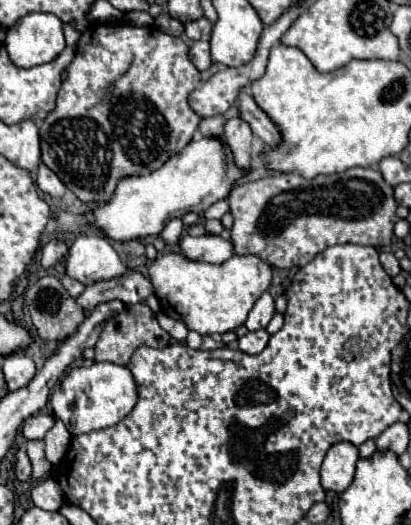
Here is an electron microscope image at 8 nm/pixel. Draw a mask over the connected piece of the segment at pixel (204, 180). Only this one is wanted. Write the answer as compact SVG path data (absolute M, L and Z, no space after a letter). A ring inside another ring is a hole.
M202 135L200 139L192 139L180 153L172 155L160 169L144 177L122 179L116 187L114 197L106 205L92 209L94 223L116 241L158 235L172 217L184 215L192 207L200 205L202 199L226 199L234 185L248 173L250 169L240 169L234 163L234 153L220 137Z

